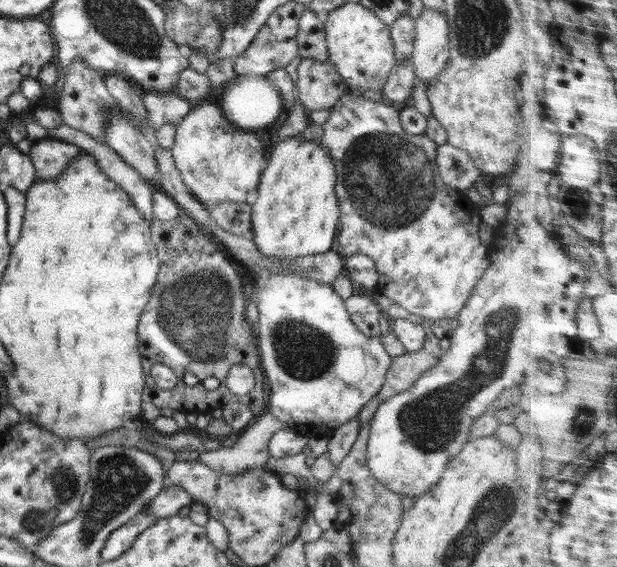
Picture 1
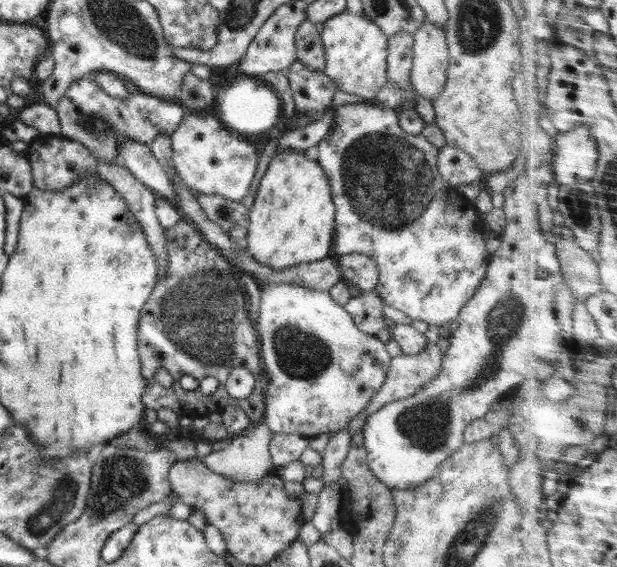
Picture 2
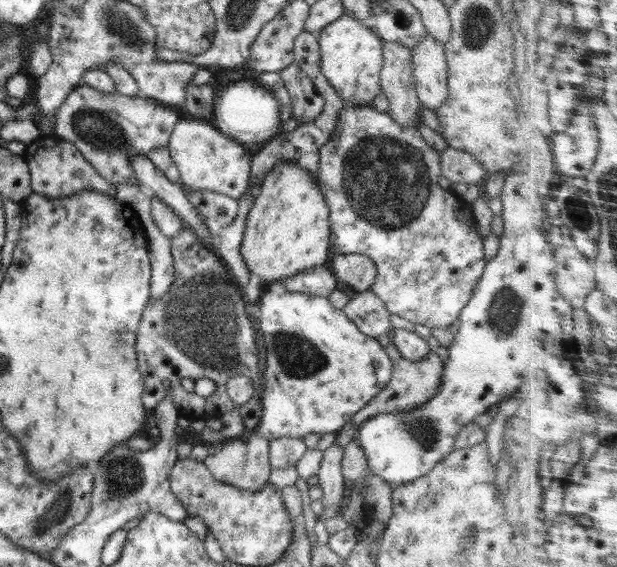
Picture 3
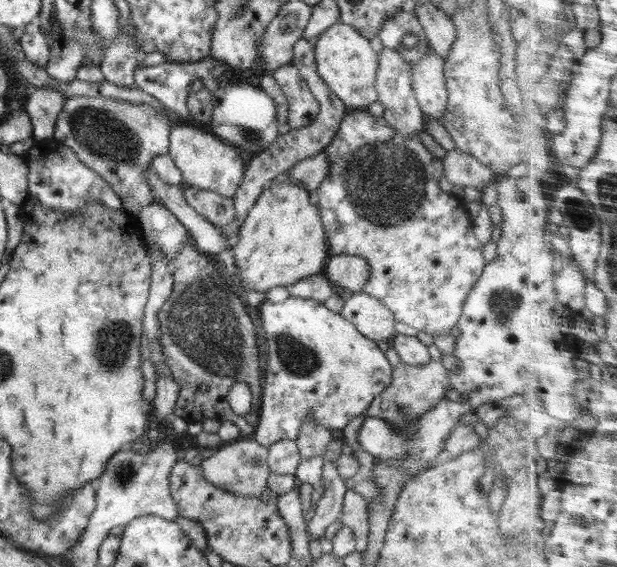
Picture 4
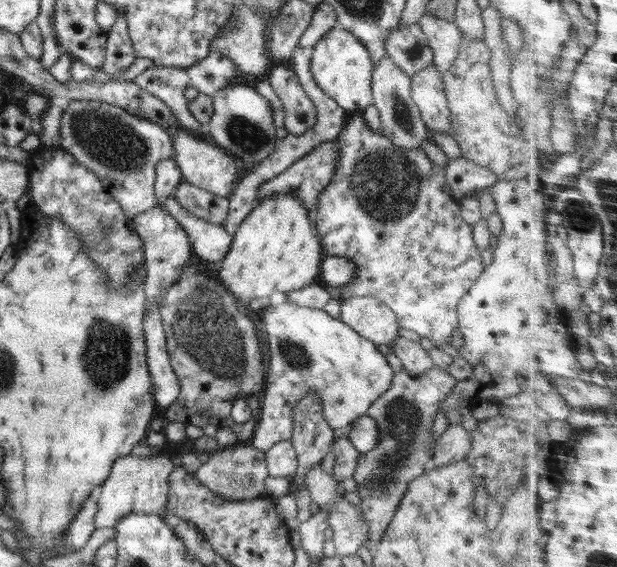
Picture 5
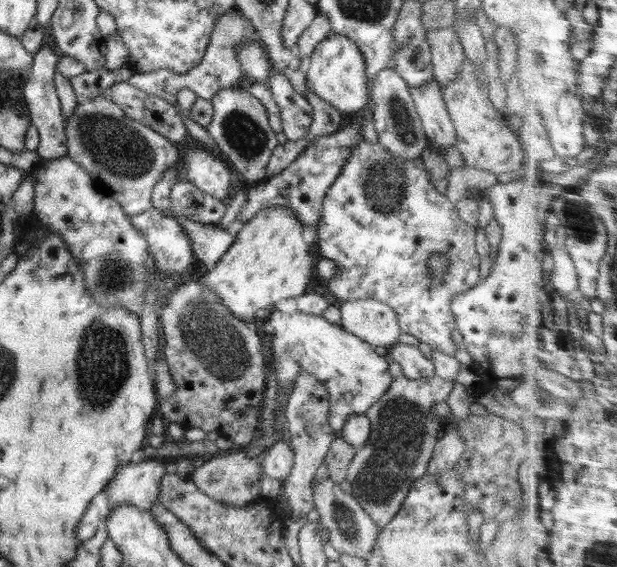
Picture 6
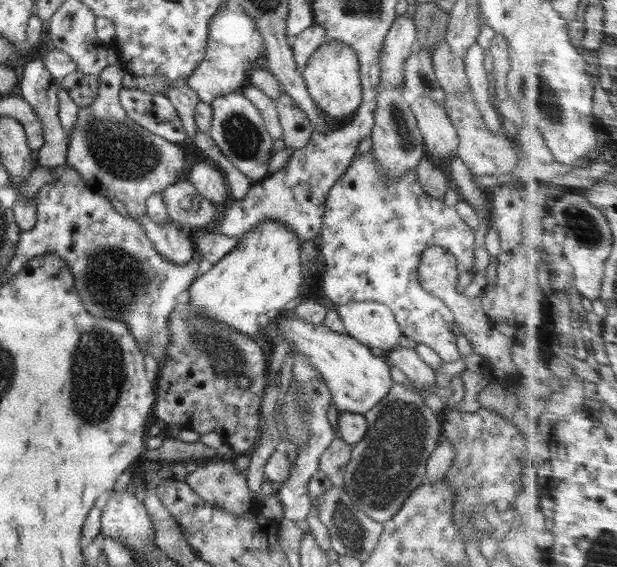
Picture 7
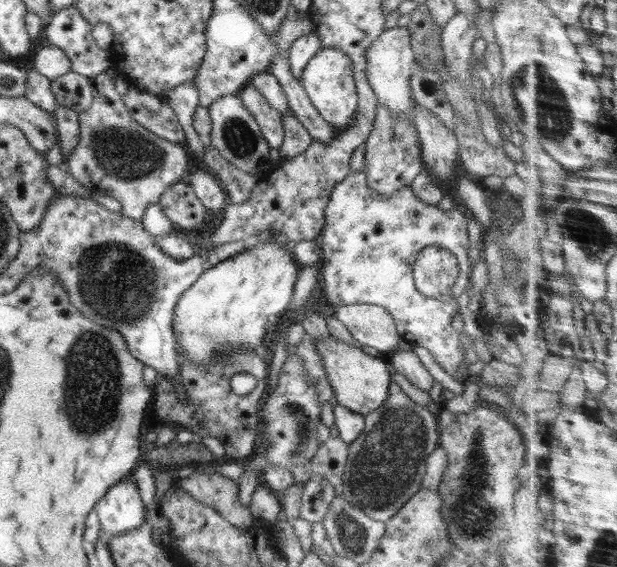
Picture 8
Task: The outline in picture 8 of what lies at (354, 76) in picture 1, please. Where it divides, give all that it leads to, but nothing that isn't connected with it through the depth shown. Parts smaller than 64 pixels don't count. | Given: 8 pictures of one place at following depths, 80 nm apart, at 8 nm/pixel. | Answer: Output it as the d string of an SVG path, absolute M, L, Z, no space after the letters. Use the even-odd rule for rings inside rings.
M322 47L307 62L299 79L302 80L302 87L304 87L312 105L328 124L337 130L349 126L355 115L359 97L353 75L352 61L345 52L336 48Z

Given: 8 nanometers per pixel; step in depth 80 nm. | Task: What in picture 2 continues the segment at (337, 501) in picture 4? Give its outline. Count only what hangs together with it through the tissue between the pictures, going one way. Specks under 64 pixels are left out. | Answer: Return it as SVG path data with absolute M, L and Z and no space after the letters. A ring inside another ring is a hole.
M348 428L336 431L330 437L321 458L322 467L324 467L322 481L325 486L336 485L340 481L341 467L350 451L352 437Z

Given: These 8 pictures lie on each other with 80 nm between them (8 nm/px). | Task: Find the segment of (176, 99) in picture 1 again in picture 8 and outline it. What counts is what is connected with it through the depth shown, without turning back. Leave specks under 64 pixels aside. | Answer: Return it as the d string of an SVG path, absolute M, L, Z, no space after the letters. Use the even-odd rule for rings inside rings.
M109 67L92 78L94 102L88 110L79 113L80 138L66 161L70 174L84 188L116 198L124 216L141 220L146 208L159 202L164 190L182 181L189 160L180 143L156 136L131 117L116 90L118 76L119 72Z

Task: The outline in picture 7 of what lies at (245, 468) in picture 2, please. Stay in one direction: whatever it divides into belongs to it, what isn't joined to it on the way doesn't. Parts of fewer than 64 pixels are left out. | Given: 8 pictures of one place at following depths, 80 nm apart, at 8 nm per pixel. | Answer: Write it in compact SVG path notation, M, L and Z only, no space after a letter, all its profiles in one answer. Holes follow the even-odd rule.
M216 460L186 476L187 485L202 501L238 518L248 515L254 497L250 496L247 473L238 471L235 461Z

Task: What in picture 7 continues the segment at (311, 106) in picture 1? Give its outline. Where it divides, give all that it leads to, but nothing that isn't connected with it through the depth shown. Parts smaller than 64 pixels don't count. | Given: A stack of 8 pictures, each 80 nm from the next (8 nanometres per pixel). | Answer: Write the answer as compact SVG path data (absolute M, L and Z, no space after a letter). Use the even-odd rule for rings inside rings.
M280 91L280 97L276 99L275 105L283 128L282 138L285 146L293 148L294 151L305 147L314 131L305 112L284 91Z

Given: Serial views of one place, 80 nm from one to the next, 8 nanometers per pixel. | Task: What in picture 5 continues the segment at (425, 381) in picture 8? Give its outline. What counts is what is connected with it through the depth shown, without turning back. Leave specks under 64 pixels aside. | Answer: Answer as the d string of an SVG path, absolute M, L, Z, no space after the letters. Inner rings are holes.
M398 336L395 339L395 342L390 346L390 352L398 356L403 369L410 376L418 376L434 366L428 352L419 342L412 342L404 337Z

